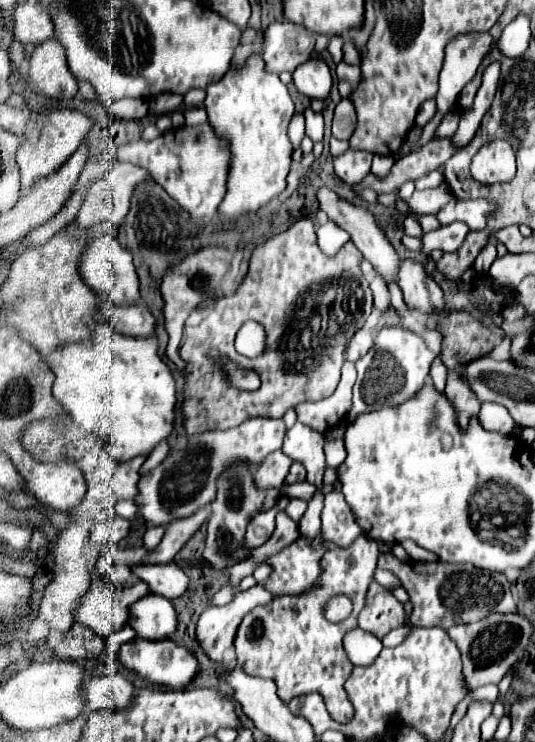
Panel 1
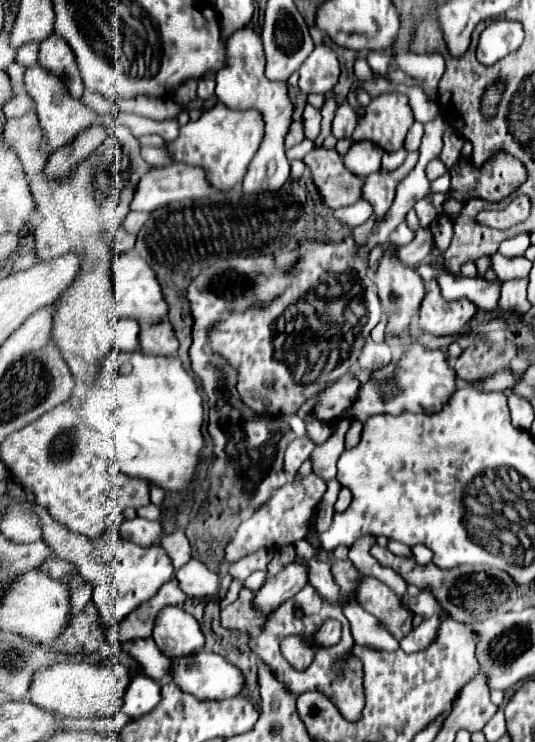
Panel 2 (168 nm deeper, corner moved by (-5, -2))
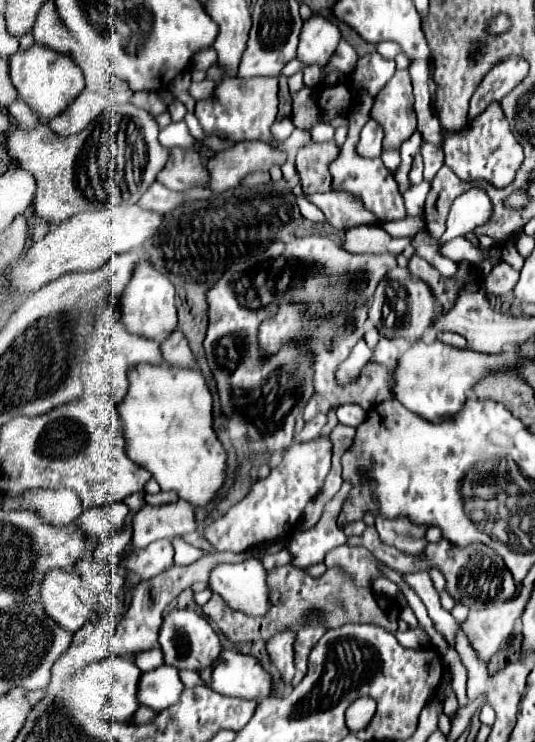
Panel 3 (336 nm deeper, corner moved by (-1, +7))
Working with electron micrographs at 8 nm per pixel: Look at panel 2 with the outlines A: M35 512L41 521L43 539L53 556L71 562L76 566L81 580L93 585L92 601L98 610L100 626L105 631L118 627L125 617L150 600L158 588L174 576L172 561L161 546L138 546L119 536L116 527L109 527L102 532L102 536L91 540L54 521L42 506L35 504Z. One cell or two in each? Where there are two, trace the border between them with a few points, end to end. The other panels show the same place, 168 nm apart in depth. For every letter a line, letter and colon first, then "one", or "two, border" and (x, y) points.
A: one

